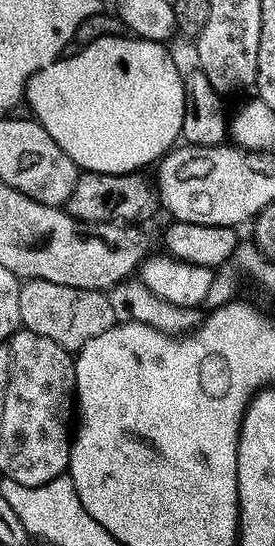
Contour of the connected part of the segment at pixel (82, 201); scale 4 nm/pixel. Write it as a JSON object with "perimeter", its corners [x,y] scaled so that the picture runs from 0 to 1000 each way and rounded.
{"perimeter":[[[316,311],[287,317],[276,344],[240,368],[236,386],[295,407],[425,407],[433,410],[520,410],[560,390],[578,390],[582,372],[564,335],[527,326],[527,317],[382,319]]]}

